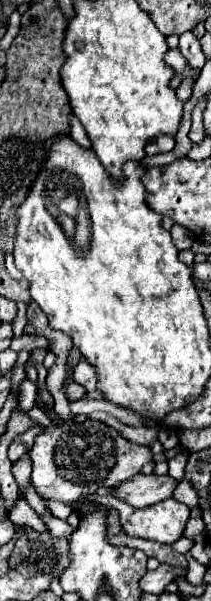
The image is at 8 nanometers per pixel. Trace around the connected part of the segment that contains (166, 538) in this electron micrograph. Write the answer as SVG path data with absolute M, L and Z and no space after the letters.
M102 490L100 494L96 494L96 500L120 512L120 522L128 536L158 540L164 544L172 544L182 536L186 520L190 516L190 508L174 498L156 502L140 510L126 506L126 502L120 502L116 496Z

